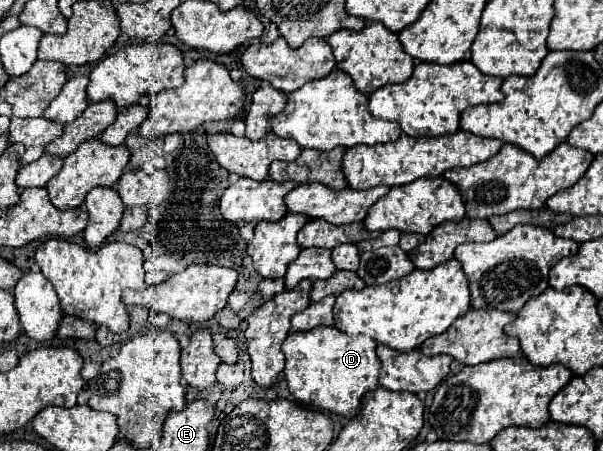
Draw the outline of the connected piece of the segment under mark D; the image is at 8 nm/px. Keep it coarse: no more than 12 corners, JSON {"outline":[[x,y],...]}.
{"outline":[[335,326],[281,346],[289,392],[353,418],[379,388],[371,336]]}

